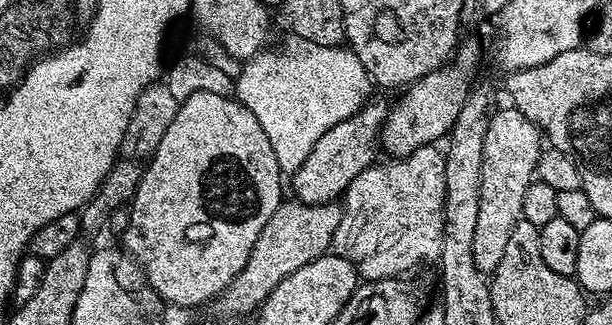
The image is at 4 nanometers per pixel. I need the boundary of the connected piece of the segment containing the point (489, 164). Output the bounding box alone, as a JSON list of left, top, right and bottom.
[472,105,544,273]

